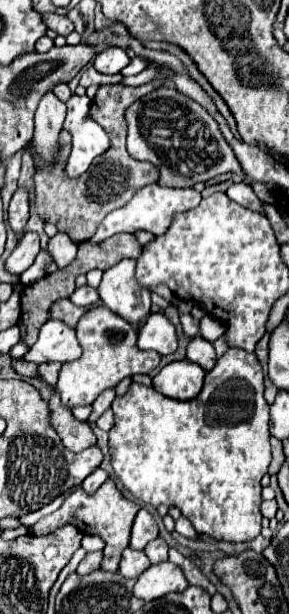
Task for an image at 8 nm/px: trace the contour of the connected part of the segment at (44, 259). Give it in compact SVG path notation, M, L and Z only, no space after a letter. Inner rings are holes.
M41 249L39 255L35 257L35 263L33 263L33 265L31 265L23 275L21 275L21 283L31 285L31 283L43 279L43 277L47 275L47 265L49 265L49 263L53 263L51 253L49 253L47 249Z

